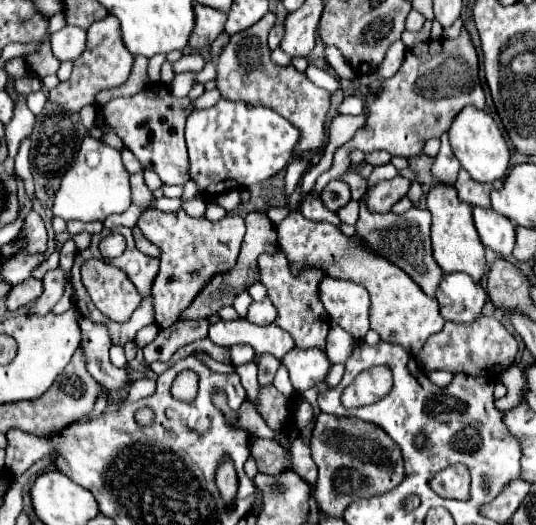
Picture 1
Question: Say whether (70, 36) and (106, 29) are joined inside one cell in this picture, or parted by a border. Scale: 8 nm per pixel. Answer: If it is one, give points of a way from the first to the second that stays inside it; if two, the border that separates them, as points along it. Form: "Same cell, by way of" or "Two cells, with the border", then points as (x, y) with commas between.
Two cells, with the border (73, 62), (76, 59), (78, 59), (78, 57), (80, 57), (80, 55), (84, 52), (84, 49), (86, 48), (87, 30)

